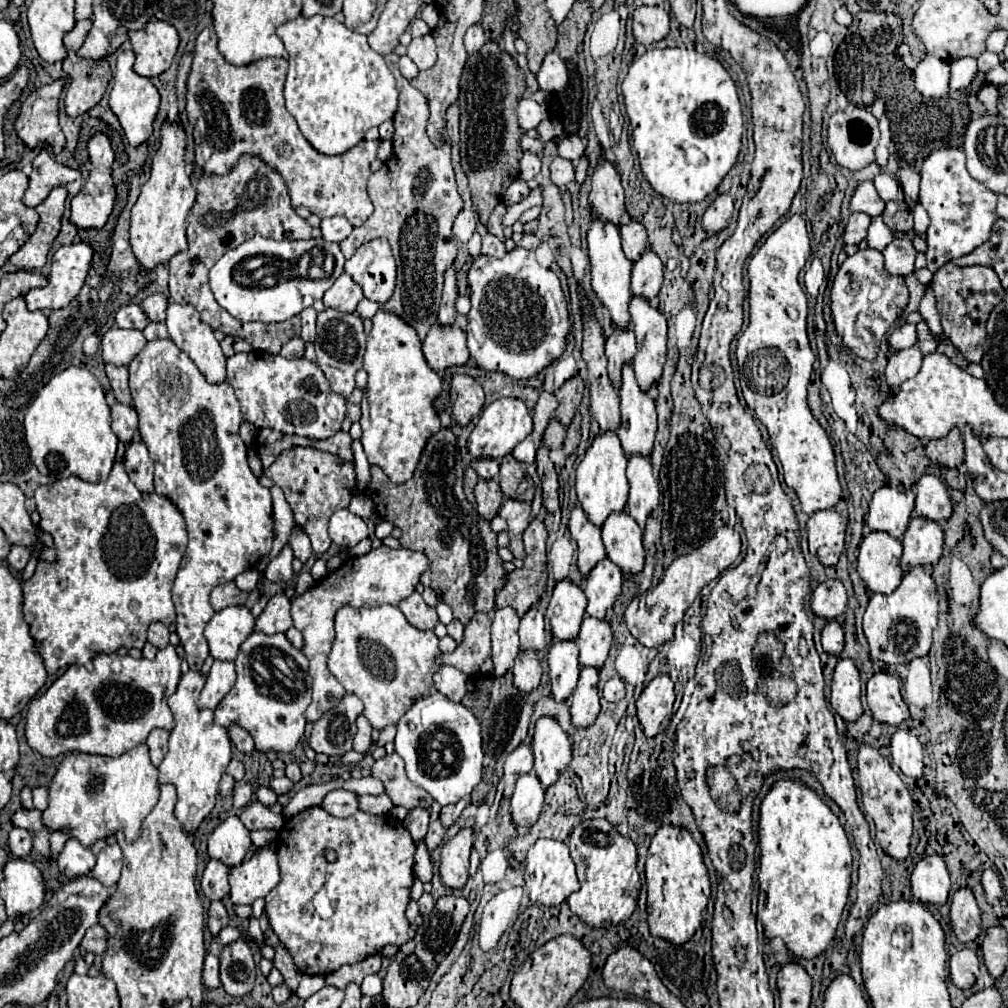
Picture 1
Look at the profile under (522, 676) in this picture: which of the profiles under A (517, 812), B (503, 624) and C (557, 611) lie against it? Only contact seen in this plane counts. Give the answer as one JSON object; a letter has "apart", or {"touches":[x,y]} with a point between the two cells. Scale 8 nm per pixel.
{"A":"apart","B":{"touches":[515,660]},"C":"apart"}

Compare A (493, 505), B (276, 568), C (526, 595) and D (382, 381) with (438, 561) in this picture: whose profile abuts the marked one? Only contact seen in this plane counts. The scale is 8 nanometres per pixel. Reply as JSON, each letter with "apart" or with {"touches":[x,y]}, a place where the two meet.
{"A":{"touches":[481,515]},"B":"apart","C":{"touches":[497,589]},"D":{"touches":[416,464]}}

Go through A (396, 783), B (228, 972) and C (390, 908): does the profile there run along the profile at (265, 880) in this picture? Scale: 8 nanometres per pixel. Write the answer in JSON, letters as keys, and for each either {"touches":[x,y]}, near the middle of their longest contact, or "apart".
{"A":"apart","B":"apart","C":{"touches":[278,869]}}

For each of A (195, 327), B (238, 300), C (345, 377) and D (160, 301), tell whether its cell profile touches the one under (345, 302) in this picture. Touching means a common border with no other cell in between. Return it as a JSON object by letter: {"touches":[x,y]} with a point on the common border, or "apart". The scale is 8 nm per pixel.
{"A":"apart","B":{"touches":[331,285]},"C":{"touches":[340,310]},"D":"apart"}

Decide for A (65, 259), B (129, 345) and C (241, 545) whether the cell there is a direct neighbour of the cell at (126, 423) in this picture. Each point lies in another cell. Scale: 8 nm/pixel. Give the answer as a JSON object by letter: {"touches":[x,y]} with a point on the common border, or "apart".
{"A":"apart","B":"apart","C":{"touches":[137,419]}}

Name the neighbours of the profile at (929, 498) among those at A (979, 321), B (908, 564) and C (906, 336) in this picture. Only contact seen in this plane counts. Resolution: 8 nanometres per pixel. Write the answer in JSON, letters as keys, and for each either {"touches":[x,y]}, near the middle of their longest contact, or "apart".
{"A":"apart","B":{"touches":[925,518]},"C":"apart"}

